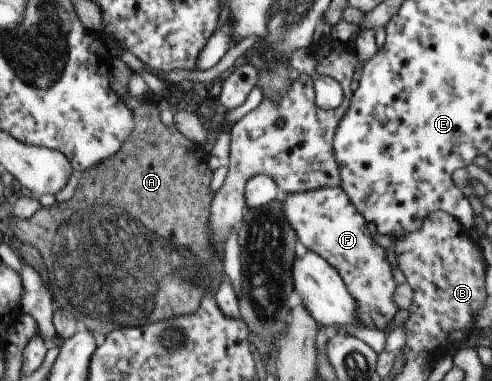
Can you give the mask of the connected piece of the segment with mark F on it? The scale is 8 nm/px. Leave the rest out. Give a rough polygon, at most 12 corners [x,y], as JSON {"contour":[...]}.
{"contour":[[338,185],[285,194],[300,243],[337,269],[357,325],[399,310],[385,249]]}

